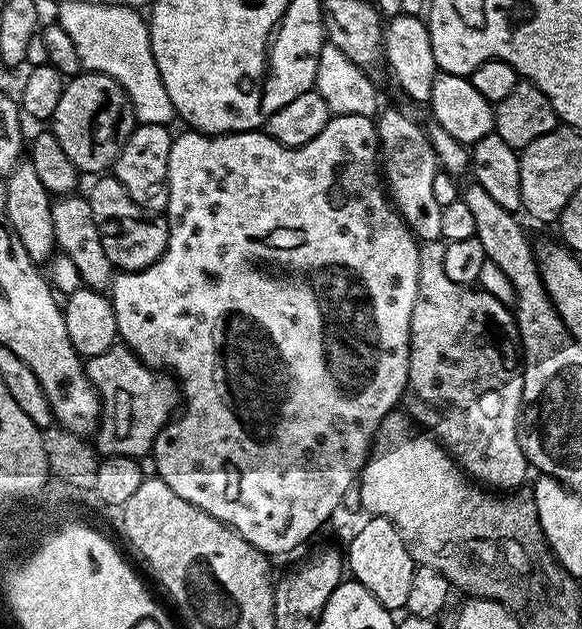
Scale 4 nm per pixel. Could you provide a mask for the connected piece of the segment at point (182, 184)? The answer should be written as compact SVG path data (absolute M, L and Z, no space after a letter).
M333 115L333 116L332 116L332 117L331 117L331 118L330 118L330 120L329 120L329 121L328 121L328 122L327 122L327 123L326 123L326 127L322 127L322 132L321 132L321 133L319 133L319 134L318 134L318 135L317 135L317 136L316 136L316 137L315 137L315 138L314 138L314 139L310 139L310 143L306 143L306 144L305 144L305 145L303 145L303 146L302 146L302 147L298 147L298 148L297 148L297 149L291 149L291 148L290 148L290 147L286 147L286 146L285 146L285 145L283 145L283 144L282 144L282 143L278 143L278 142L277 142L277 141L276 141L276 140L275 140L275 139L273 139L273 137L271 137L271 135L270 135L270 134L268 134L268 133L265 133L265 132L263 132L263 131L249 131L249 132L247 132L247 133L221 133L221 134L219 134L219 135L209 135L209 134L207 134L207 133L198 133L198 132L195 132L195 131L184 131L184 132L188 132L188 133L184 133L184 134L182 134L182 135L181 135L181 137L179 137L179 135L176 135L176 136L173 136L173 138L172 138L172 146L171 146L171 147L170 147L170 163L169 163L169 164L168 164L168 207L167 207L167 210L166 210L166 220L167 220L167 223L168 223L168 246L167 246L167 247L166 247L166 251L165 251L165 252L164 252L164 254L162 254L162 255L161 255L161 256L160 256L160 258L158 258L158 259L157 259L157 261L156 261L156 262L154 262L154 264L152 264L152 265L151 265L151 266L150 266L150 267L146 267L146 268L145 268L145 269L143 269L143 270L142 270L142 271L138 271L138 272L137 272L137 273L126 273L126 272L123 272L123 271L120 271L120 272L117 272L117 273L116 273L116 274L115 274L115 276L113 276L113 279L112 279L112 284L111 284L111 286L110 286L110 300L111 300L111 303L112 303L112 306L113 306L113 307L114 307L114 315L115 315L115 316L116 316L116 332L117 332L117 334L118 334L118 337L119 337L119 340L120 340L120 341L121 341L121 342L123 342L123 344L125 344L125 345L127 345L127 346L128 346L128 348L129 348L129 349L131 349L131 350L132 350L132 352L133 352L133 353L135 353L135 354L136 354L136 356L137 356L137 357L139 357L139 358L140 358L140 360L141 360L141 361L143 361L143 362L144 362L144 364L145 364L145 365L147 365L147 366L148 366L148 368L149 368L149 369L151 369L151 370L153 370L153 371L167 371L167 372L168 372L168 373L169 373L169 374L171 374L171 376L172 376L172 377L173 377L173 378L175 378L175 380L176 380L176 381L177 381L177 382L178 382L178 385L179 385L179 388L180 388L180 389L181 389L181 390L182 390L182 412L181 412L181 413L180 413L180 414L179 414L179 416L177 416L177 417L176 417L176 418L175 418L175 419L172 419L172 420L169 420L169 422L168 422L168 424L167 424L167 425L165 425L165 427L164 427L164 429L163 429L163 431L161 431L161 433L159 433L159 434L158 434L158 436L156 436L156 442L154 442L154 443L153 443L153 444L152 444L152 452L151 452L151 453L152 453L152 455L153 455L153 457L154 457L154 459L156 459L156 460L157 460L157 476L158 476L158 477L161 477L161 478L162 478L162 479L163 479L163 481L164 481L164 482L165 482L165 483L166 483L166 487L170 487L170 491L174 491L174 495L182 495L182 499L186 499L186 500L187 500L187 501L189 501L189 502L190 502L190 503L194 503L194 507L198 507L198 508L199 508L199 509L201 509L201 510L202 510L202 511L206 511L206 512L207 512L207 513L209 513L209 514L210 514L210 515L214 515L214 519L218 519L218 520L219 520L219 521L221 521L221 523L223 523L223 525L229 525L229 526L230 526L230 528L231 528L231 529L233 529L233 530L234 530L234 532L236 532L236 533L237 533L237 534L238 534L238 535L242 535L242 539L246 539L246 543L250 543L250 544L251 544L251 545L253 545L253 546L254 546L254 547L258 547L258 551L262 551L262 552L263 552L263 553L266 553L266 554L269 554L269 555L275 555L275 553L292 553L292 552L294 552L294 551L295 551L295 549L296 549L296 548L298 548L298 547L299 547L299 545L300 545L300 544L302 544L302 543L303 543L303 541L304 541L304 540L306 540L306 539L307 539L307 537L312 537L312 536L314 536L314 535L315 535L315 533L316 533L316 532L318 532L318 531L319 531L319 529L320 529L320 528L322 528L322 527L323 527L323 525L324 525L324 524L326 524L326 523L327 523L327 521L328 521L328 520L330 520L330 519L331 519L331 517L332 517L332 512L334 512L334 511L335 511L335 509L336 509L336 508L338 508L338 507L339 507L339 505L340 505L340 504L342 504L342 503L343 503L343 501L344 501L344 496L346 496L346 495L347 495L347 493L348 493L348 492L350 492L350 491L351 491L351 489L352 489L352 492L353 492L353 489L354 489L354 486L355 486L355 485L356 485L356 484L357 484L357 481L358 481L358 478L359 478L359 475L360 475L360 471L361 471L361 469L363 469L363 467L364 467L364 462L365 462L365 461L367 461L367 460L368 460L368 458L369 458L369 456L370 456L370 454L371 454L371 451L372 451L372 439L373 439L373 437L375 437L375 436L376 436L376 432L377 432L377 431L378 431L378 427L379 427L379 426L380 426L380 424L381 424L381 423L382 423L382 419L383 419L383 418L384 418L384 417L385 417L385 416L386 416L386 414L387 414L387 413L391 413L391 412L393 412L393 410L395 410L395 409L396 409L396 408L397 408L397 406L399 406L399 405L400 405L400 404L401 404L401 401L402 401L402 398L403 398L403 395L404 395L404 391L405 391L405 389L406 389L406 387L407 387L407 371L408 371L408 360L409 360L409 359L410 359L410 319L411 319L411 315L412 315L412 312L413 312L413 308L414 308L414 301L415 301L415 300L416 300L416 298L417 298L417 294L418 294L418 267L419 267L419 266L420 266L420 264L419 264L419 263L418 263L418 251L419 251L419 250L420 250L420 245L419 245L419 244L418 244L418 242L417 242L417 240L416 240L416 238L415 238L415 237L413 237L413 236L412 236L412 232L410 232L410 230L408 230L408 225L407 225L407 223L406 223L406 222L404 222L404 221L403 221L403 219L402 219L402 218L400 218L400 214L399 214L399 213L397 213L397 212L396 212L396 210L395 210L395 208L394 208L394 206L393 206L393 204L392 204L392 202L391 202L391 200L390 200L390 197L389 197L389 194L388 194L388 193L387 193L387 192L386 192L386 189L385 189L385 186L384 186L384 185L383 185L383 184L382 184L382 173L381 173L381 170L380 170L380 169L379 169L379 168L378 168L378 158L379 158L379 157L380 157L380 137L379 137L379 135L377 135L377 134L376 134L376 121L375 121L375 120L373 120L373 118L371 118L371 117L363 117L363 116L362 116L362 115L342 115L342 116L341 116L341 117L337 117L337 116L335 116L335 115Z

